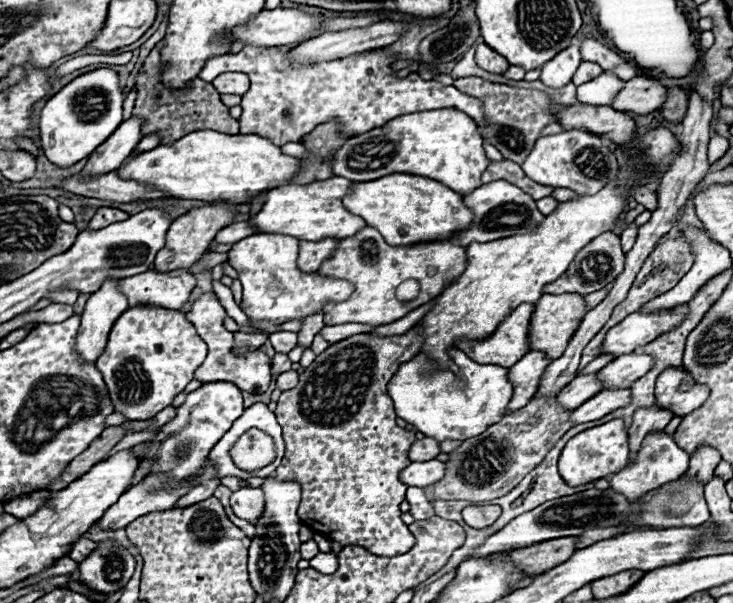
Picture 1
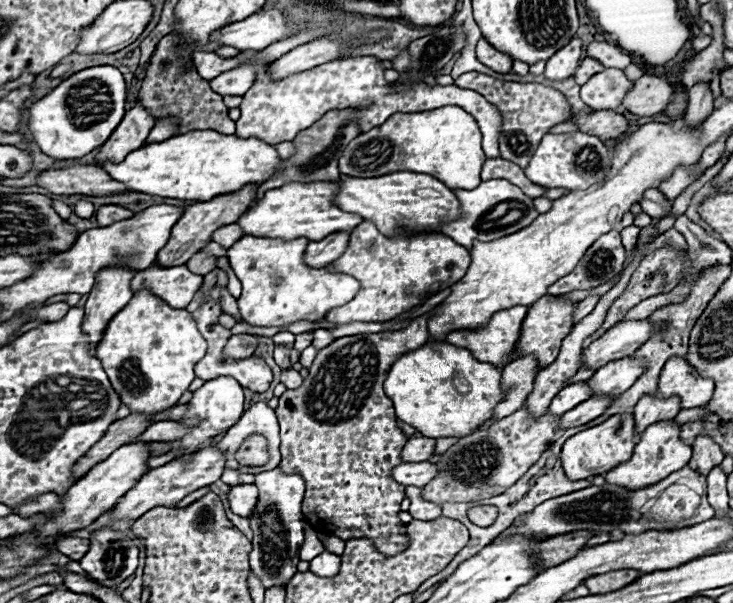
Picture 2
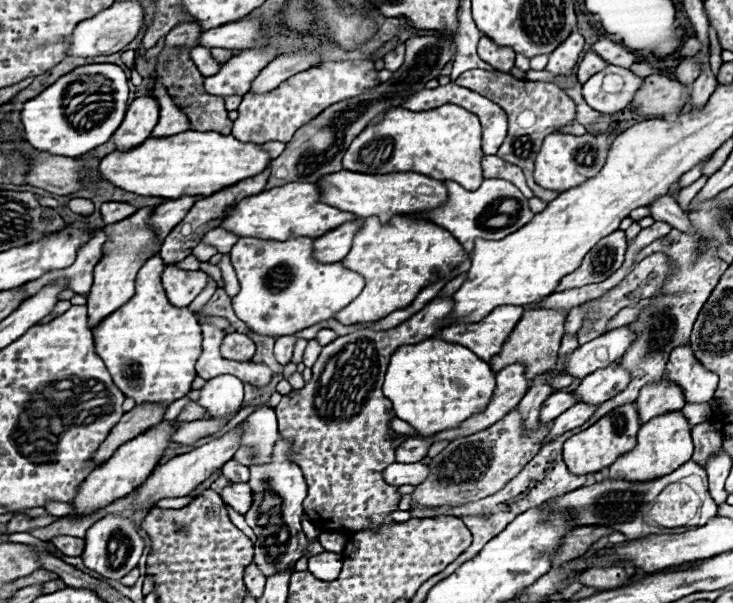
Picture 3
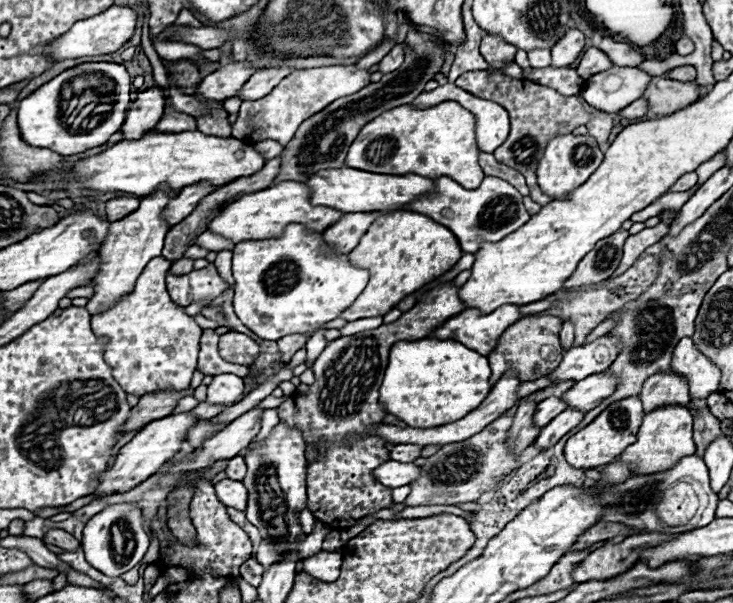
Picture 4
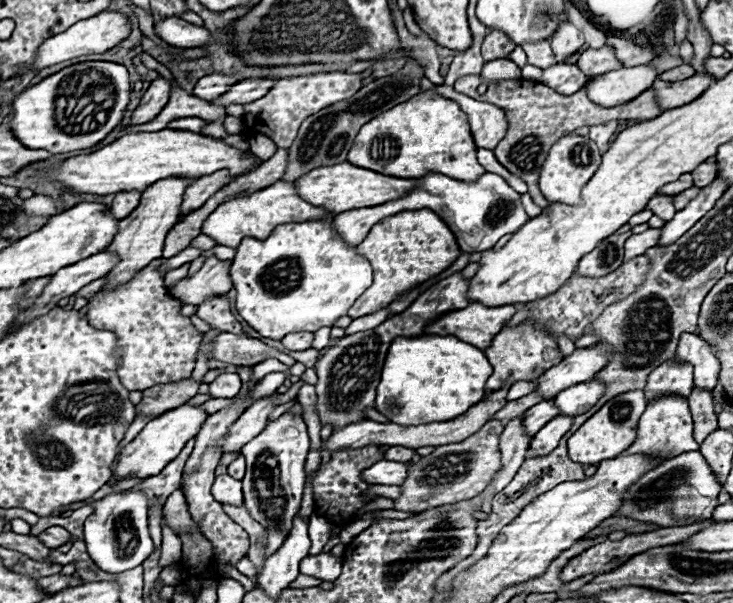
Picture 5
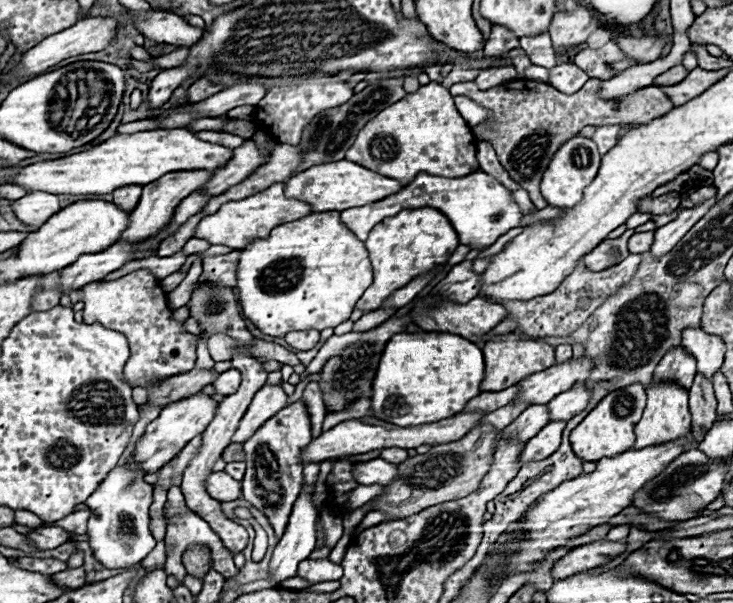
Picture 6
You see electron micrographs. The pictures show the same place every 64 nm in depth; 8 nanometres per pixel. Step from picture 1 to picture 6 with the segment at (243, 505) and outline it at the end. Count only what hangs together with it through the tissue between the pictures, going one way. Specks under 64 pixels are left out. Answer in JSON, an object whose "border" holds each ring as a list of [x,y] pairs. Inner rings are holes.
{"border":[[[212,472],[206,478],[206,492],[216,500],[236,500],[240,496],[240,482],[226,472]]]}

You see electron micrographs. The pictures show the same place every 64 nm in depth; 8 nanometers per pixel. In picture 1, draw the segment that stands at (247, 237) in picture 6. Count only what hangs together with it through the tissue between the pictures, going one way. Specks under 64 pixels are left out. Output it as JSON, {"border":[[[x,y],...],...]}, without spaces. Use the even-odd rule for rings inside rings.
{"border":[[[334,176],[322,182],[310,182],[310,184],[286,184],[272,188],[266,194],[266,202],[262,210],[248,220],[250,226],[254,226],[258,232],[264,234],[282,234],[282,236],[294,236],[300,240],[324,240],[324,238],[350,238],[360,228],[366,226],[364,218],[348,212],[342,206],[342,198],[350,190],[350,180]]]}

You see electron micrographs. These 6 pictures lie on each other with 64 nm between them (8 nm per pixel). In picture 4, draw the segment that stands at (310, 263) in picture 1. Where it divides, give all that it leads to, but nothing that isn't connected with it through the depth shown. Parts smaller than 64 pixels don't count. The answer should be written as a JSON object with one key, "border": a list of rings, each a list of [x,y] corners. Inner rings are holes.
{"border":[[[348,212],[336,224],[324,230],[324,240],[330,246],[334,246],[338,252],[346,254],[352,248],[356,248],[366,228],[370,228],[370,224],[382,214],[388,212]]]}

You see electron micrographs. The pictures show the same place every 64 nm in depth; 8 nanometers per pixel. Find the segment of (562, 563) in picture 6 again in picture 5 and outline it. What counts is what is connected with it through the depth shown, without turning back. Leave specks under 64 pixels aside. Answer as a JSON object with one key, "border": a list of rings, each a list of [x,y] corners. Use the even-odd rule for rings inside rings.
{"border":[[[704,520],[704,522],[694,522],[694,524],[688,524],[688,526],[672,526],[672,528],[660,528],[660,530],[654,530],[654,532],[646,532],[646,534],[634,534],[634,536],[626,536],[618,542],[612,542],[612,540],[606,540],[602,544],[596,544],[588,550],[584,550],[582,554],[574,556],[568,560],[568,564],[562,568],[560,572],[560,580],[566,580],[566,582],[572,582],[580,576],[586,576],[586,574],[604,574],[604,572],[610,572],[614,568],[618,568],[620,564],[624,564],[630,556],[638,554],[638,552],[644,552],[646,548],[654,548],[654,546],[660,546],[660,544],[674,544],[674,542],[684,542],[688,540],[690,536],[698,534],[700,528],[706,528],[706,526],[714,526],[714,520]]]}

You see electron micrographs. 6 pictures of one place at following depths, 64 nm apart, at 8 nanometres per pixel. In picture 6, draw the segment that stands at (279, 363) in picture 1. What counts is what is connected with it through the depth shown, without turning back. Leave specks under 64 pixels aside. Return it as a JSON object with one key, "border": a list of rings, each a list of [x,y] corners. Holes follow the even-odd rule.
{"border":[[[294,330],[286,334],[286,342],[296,350],[312,350],[320,340],[318,330]]]}

